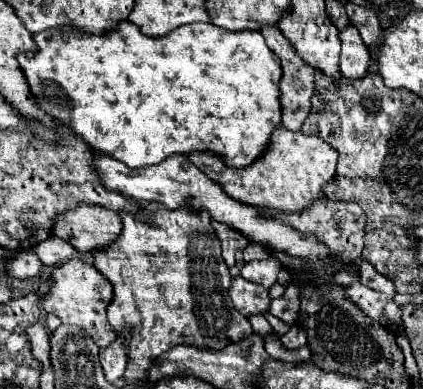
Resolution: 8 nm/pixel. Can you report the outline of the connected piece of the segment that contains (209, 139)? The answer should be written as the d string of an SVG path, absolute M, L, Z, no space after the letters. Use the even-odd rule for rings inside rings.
M120 22L116 30L104 34L104 36L94 36L94 34L86 34L82 30L76 30L72 26L64 26L64 28L54 28L50 32L36 34L34 42L38 44L38 52L36 54L20 54L18 62L26 74L30 90L32 90L34 98L40 102L40 106L48 114L52 114L56 120L70 126L84 142L90 144L92 150L96 150L98 154L108 154L130 168L158 164L164 158L168 158L170 154L192 154L198 150L218 154L228 168L244 168L244 166L250 166L252 162L256 162L266 152L272 132L282 124L280 88L278 88L280 78L282 78L282 68L280 68L280 60L266 46L260 32L250 32L250 30L230 32L230 30L218 30L218 26L214 26L210 22L194 22L194 24L180 26L162 38L150 38L150 36L144 36L132 22Z

